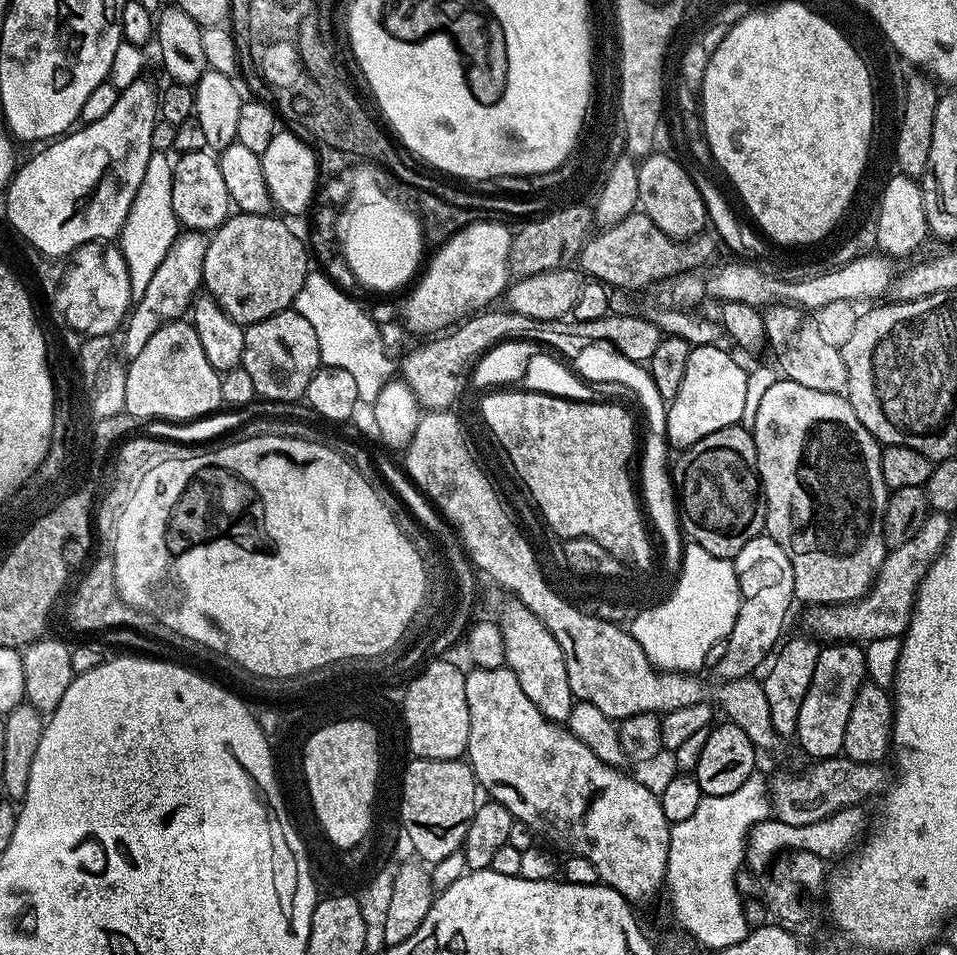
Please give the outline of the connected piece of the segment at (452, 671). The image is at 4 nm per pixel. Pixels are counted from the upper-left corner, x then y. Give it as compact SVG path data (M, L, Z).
M456 662L451 667L436 664L412 686L408 694L408 726L412 727L413 757L423 753L444 760L447 756L467 753L470 714L466 706L465 673L460 670L461 665Z

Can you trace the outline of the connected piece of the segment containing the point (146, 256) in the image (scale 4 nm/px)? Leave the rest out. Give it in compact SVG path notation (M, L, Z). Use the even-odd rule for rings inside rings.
M160 150L153 151L146 174L142 178L142 186L132 202L128 219L124 221L124 226L120 229L118 245L128 264L129 284L132 287L133 297L136 298L144 295L146 286L150 286L150 278L154 278L154 270L158 270L162 258L166 256L166 250L170 248L178 235L178 221L172 205L172 165L173 161L168 160L166 153Z

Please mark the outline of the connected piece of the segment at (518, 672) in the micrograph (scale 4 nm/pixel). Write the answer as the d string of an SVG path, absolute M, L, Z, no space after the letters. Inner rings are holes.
M511 602L500 612L498 625L505 644L507 667L518 678L518 686L526 690L526 698L538 706L538 710L553 722L567 721L574 703L570 682L566 674L566 662L562 646L550 634L550 630L525 604Z

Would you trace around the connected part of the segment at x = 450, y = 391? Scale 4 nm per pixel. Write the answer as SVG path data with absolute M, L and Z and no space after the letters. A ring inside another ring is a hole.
M492 310L469 315L463 322L457 323L447 334L425 339L428 340L425 344L410 349L405 354L404 361L399 361L399 375L416 395L416 402L421 409L451 409L452 403L460 396L459 384L466 380L463 372L467 373L488 349L509 339L508 310L488 311Z

